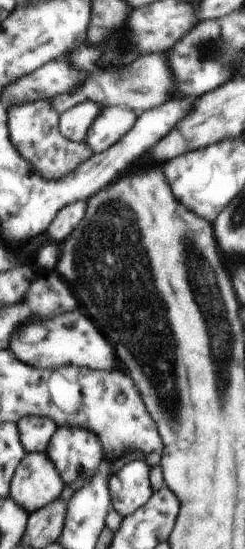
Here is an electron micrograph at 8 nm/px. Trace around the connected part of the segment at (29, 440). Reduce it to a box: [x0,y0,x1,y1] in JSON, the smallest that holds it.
[16,416,58,453]

